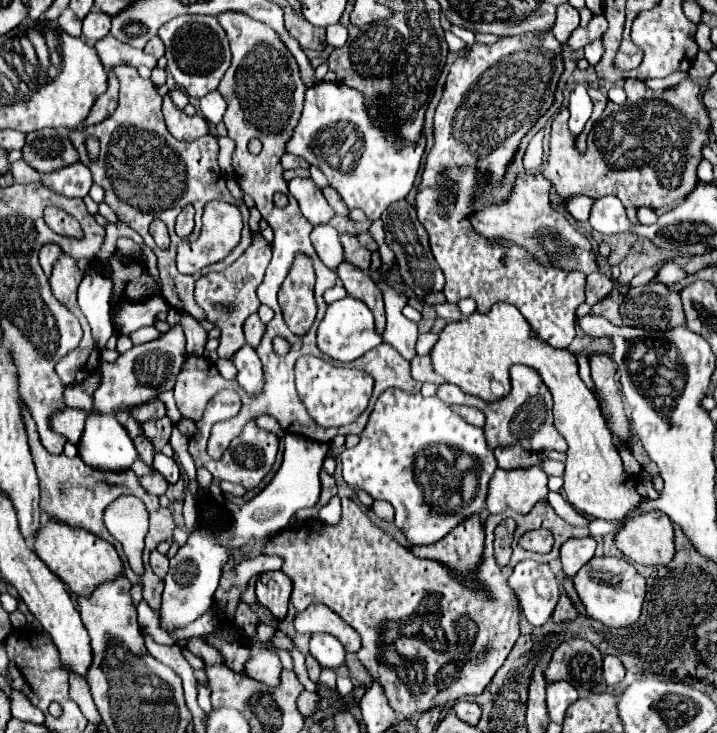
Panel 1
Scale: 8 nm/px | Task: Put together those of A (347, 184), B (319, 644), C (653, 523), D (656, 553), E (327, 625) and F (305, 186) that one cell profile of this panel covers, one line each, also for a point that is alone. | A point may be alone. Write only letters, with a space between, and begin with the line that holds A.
A
B
C D
E
F

